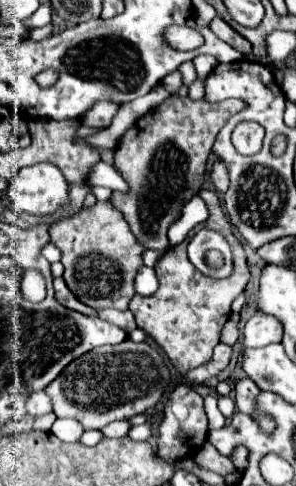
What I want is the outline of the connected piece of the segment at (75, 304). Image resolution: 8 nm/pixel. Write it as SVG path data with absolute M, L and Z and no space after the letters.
M54 278L54 290L56 290L58 302L62 302L66 308L70 308L70 310L78 310L78 312L82 312L82 314L94 314L94 312L96 312L94 308L82 304L82 302L70 292L70 288L68 288L66 282L64 282L64 278Z

